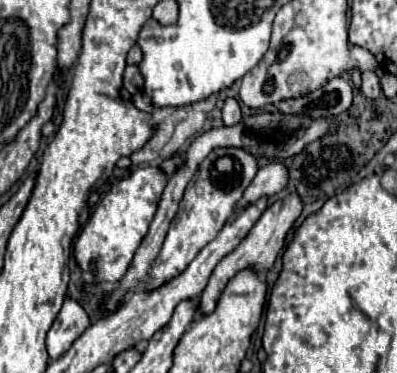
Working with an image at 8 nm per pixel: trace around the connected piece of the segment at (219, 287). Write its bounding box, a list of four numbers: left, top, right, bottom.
[197,194,301,314]

